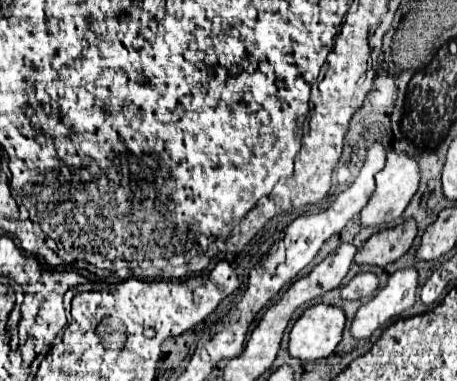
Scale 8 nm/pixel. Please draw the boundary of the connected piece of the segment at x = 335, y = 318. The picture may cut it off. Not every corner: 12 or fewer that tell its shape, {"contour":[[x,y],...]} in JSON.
{"contour":[[309,307],[289,333],[289,355],[325,359],[341,341],[345,313]]}

